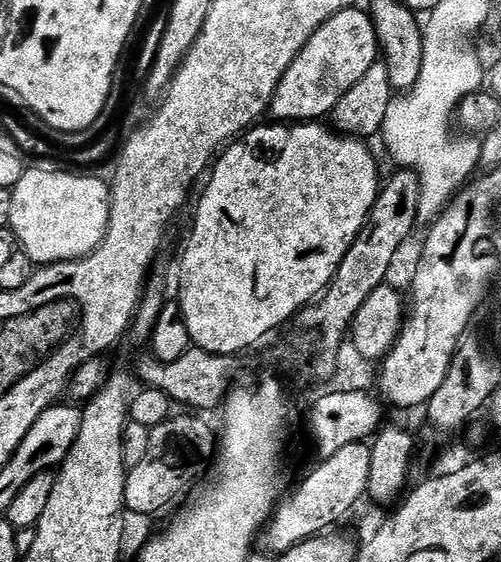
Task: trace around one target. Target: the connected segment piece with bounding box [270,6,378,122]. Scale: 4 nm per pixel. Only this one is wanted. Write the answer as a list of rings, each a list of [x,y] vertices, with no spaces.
[[[360,6],[347,8],[338,14],[334,14],[334,18],[327,20],[312,35],[310,42],[306,42],[306,46],[298,54],[298,58],[294,58],[292,65],[284,71],[278,86],[274,90],[270,109],[270,116],[273,121],[316,122],[327,117],[342,98],[342,94],[346,94],[346,90],[350,90],[350,86],[354,86],[354,82],[358,82],[358,78],[362,78],[362,74],[366,74],[366,70],[370,70],[370,66],[377,63],[376,31],[372,25],[371,15],[365,9],[363,12],[362,8]]]

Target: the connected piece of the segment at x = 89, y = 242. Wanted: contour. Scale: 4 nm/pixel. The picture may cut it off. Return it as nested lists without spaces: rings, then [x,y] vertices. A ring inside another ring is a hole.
[[[29,167],[12,187],[10,227],[33,265],[81,260],[100,245],[108,232],[112,193],[96,176],[79,176],[76,170],[47,172]]]

